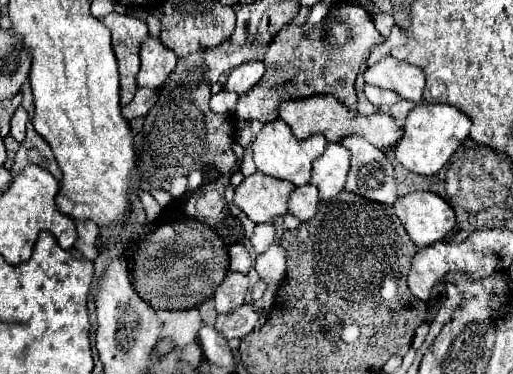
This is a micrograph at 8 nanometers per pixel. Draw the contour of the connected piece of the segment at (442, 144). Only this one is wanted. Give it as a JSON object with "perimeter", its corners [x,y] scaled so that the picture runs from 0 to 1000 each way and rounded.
{"perimeter":[[[825,278],[797,299],[789,326],[789,358],[770,396],[770,433],[789,455],[821,471],[852,465],[879,412],[914,369],[918,316],[875,278]]]}

